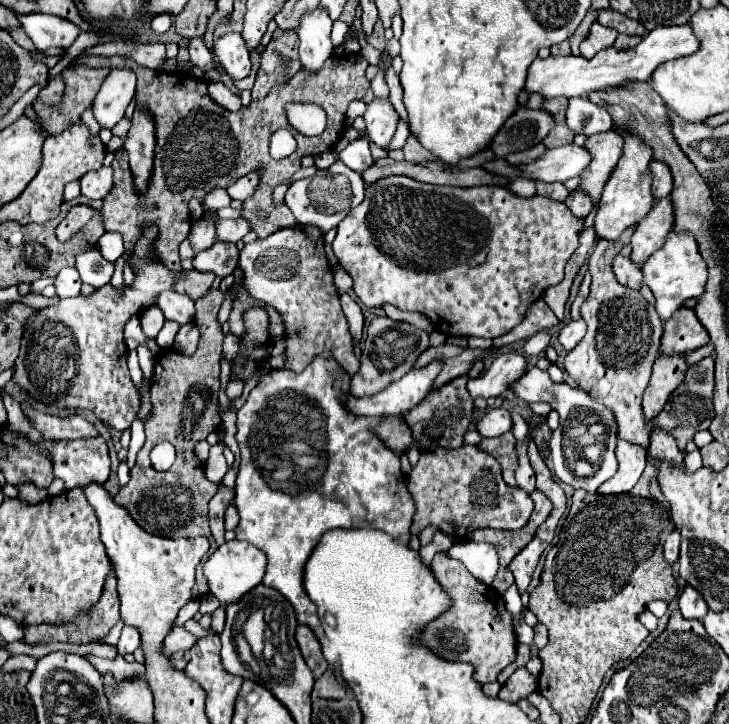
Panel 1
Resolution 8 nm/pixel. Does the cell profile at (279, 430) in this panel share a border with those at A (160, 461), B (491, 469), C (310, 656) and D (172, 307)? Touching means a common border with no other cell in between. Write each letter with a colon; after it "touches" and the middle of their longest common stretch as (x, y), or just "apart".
A: apart
B: touches (414, 504)
C: touches (318, 641)
D: apart

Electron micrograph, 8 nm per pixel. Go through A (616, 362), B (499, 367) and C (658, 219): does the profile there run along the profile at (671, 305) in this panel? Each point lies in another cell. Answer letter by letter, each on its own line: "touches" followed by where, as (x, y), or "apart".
A: touches (657, 313)
B: apart
C: touches (657, 249)

